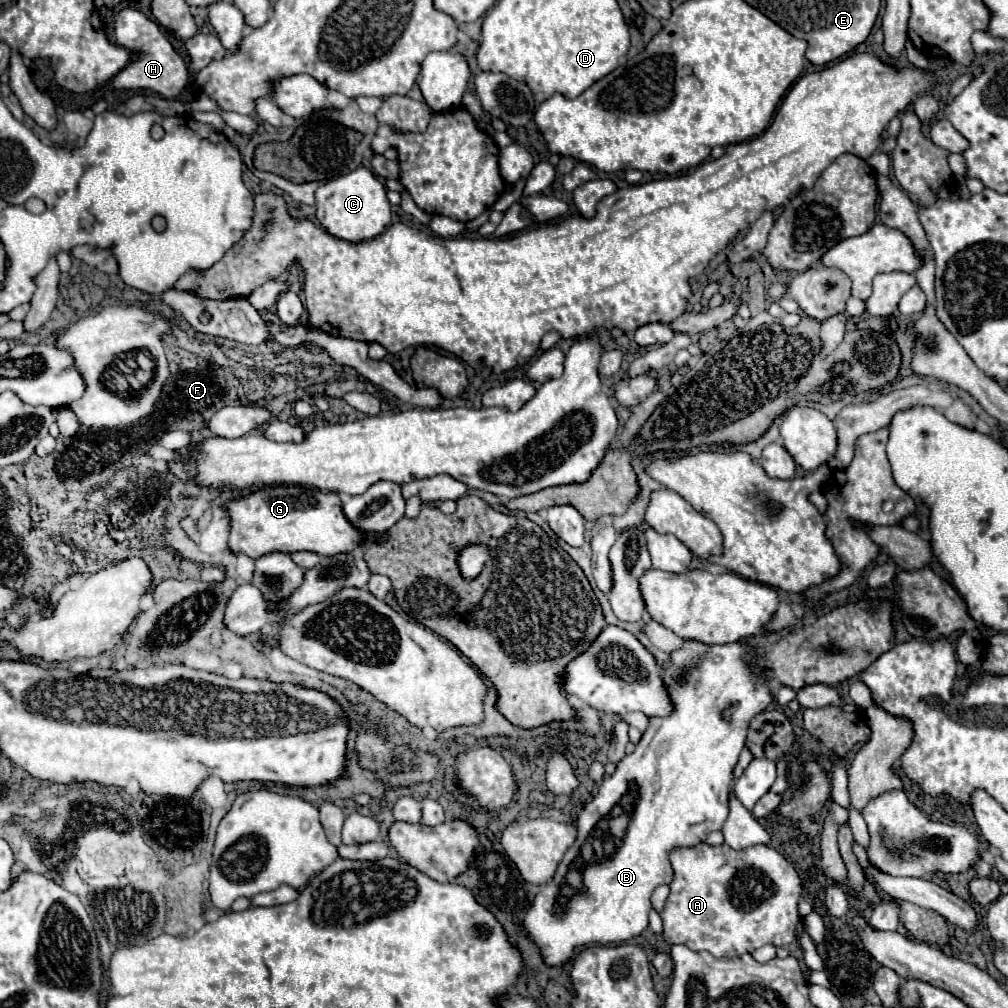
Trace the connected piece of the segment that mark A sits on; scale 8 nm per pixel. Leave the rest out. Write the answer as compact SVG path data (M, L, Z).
M702 842L694 848L674 850L670 862L674 880L666 908L660 912L668 944L706 950L716 958L734 958L764 944L780 948L796 940L802 880L794 864L774 848L750 846L732 850L728 844L708 846Z

